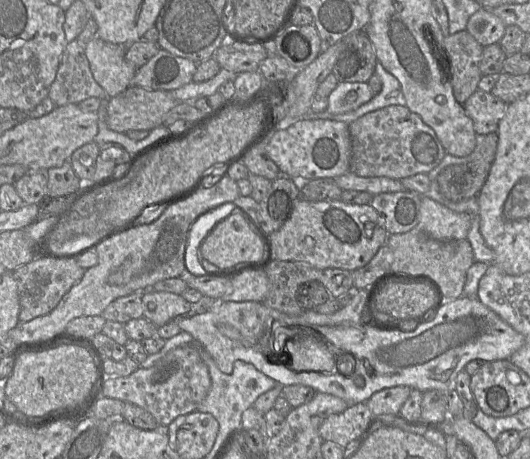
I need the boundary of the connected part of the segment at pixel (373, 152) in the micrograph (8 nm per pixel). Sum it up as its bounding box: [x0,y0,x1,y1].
[348,105,446,180]

